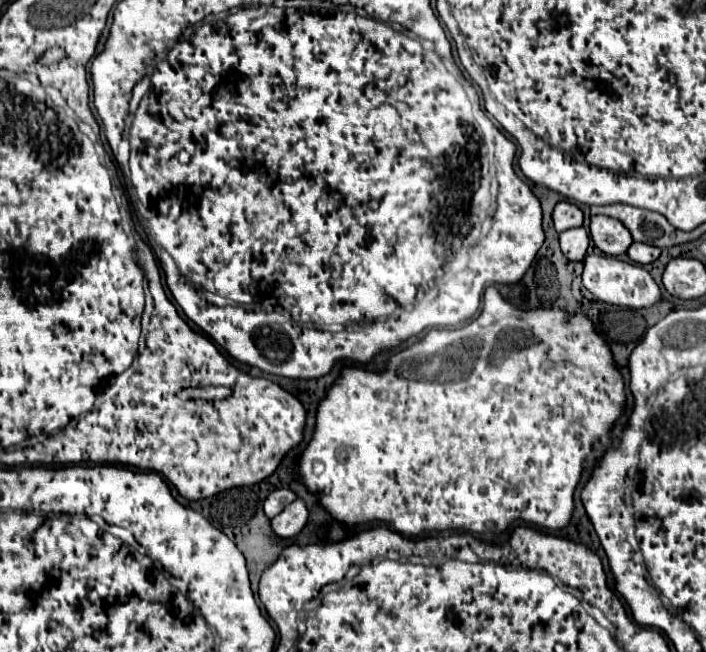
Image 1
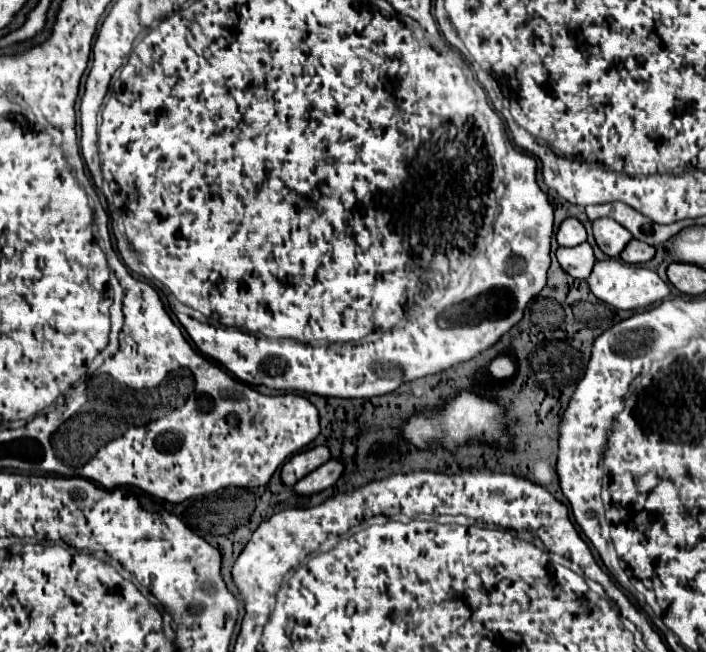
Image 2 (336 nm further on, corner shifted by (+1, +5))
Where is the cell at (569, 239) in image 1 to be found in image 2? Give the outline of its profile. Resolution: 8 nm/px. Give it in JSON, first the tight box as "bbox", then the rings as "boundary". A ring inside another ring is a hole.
{"bbox":[556,242,594,278],"boundary":[[[582,242],[574,248],[558,248],[556,250],[556,258],[560,262],[560,266],[574,278],[588,278],[588,274],[592,272],[592,266],[594,266],[594,252],[592,252],[592,246],[588,242]]]}

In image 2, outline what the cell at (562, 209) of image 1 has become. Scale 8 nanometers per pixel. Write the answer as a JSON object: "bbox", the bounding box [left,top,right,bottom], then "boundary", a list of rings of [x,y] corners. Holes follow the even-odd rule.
{"bbox":[556,218,586,246],"boundary":[[[566,218],[556,232],[556,240],[560,246],[578,246],[586,240],[586,228],[578,218]]]}

